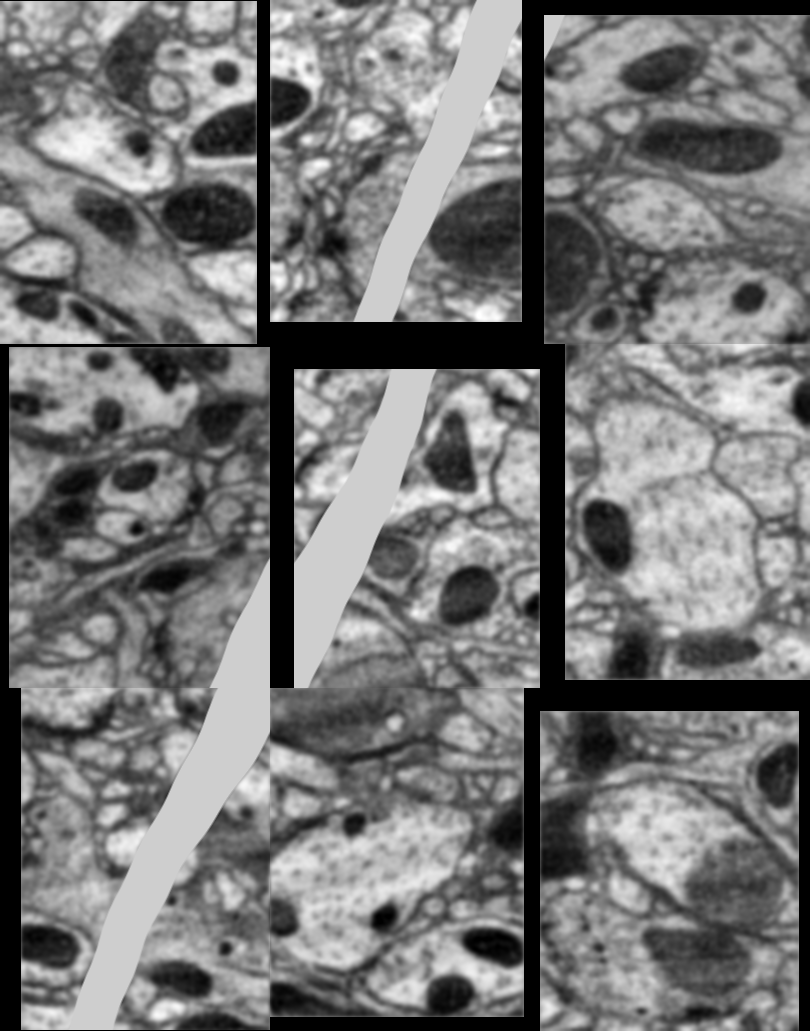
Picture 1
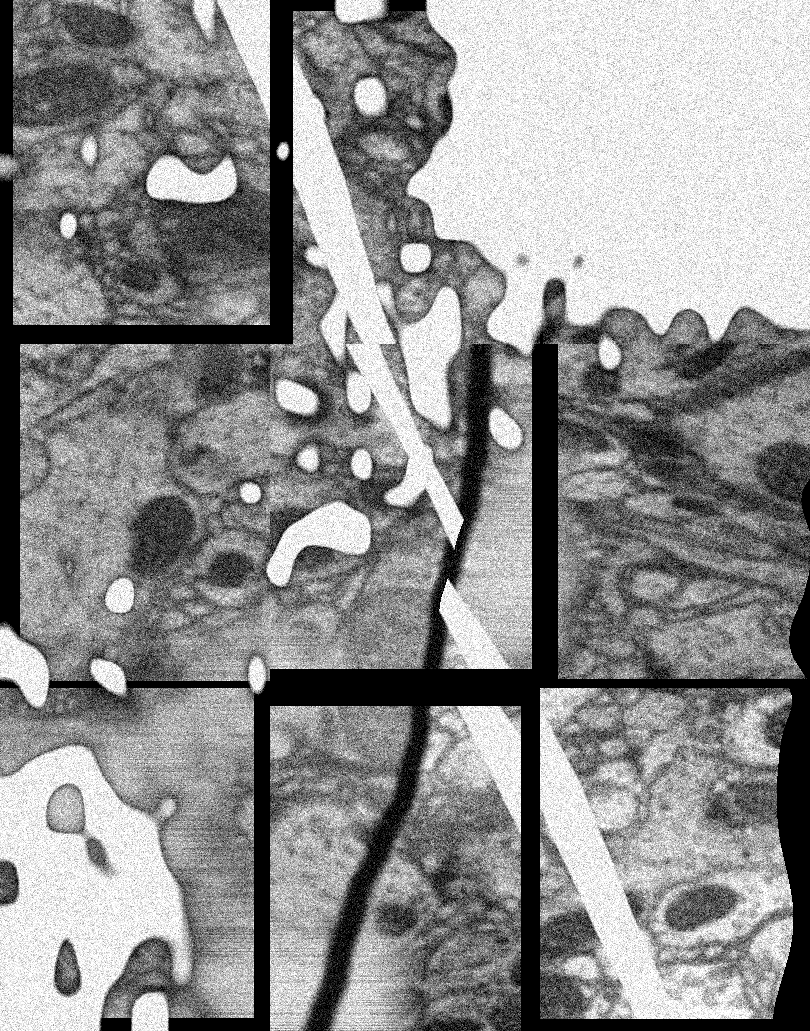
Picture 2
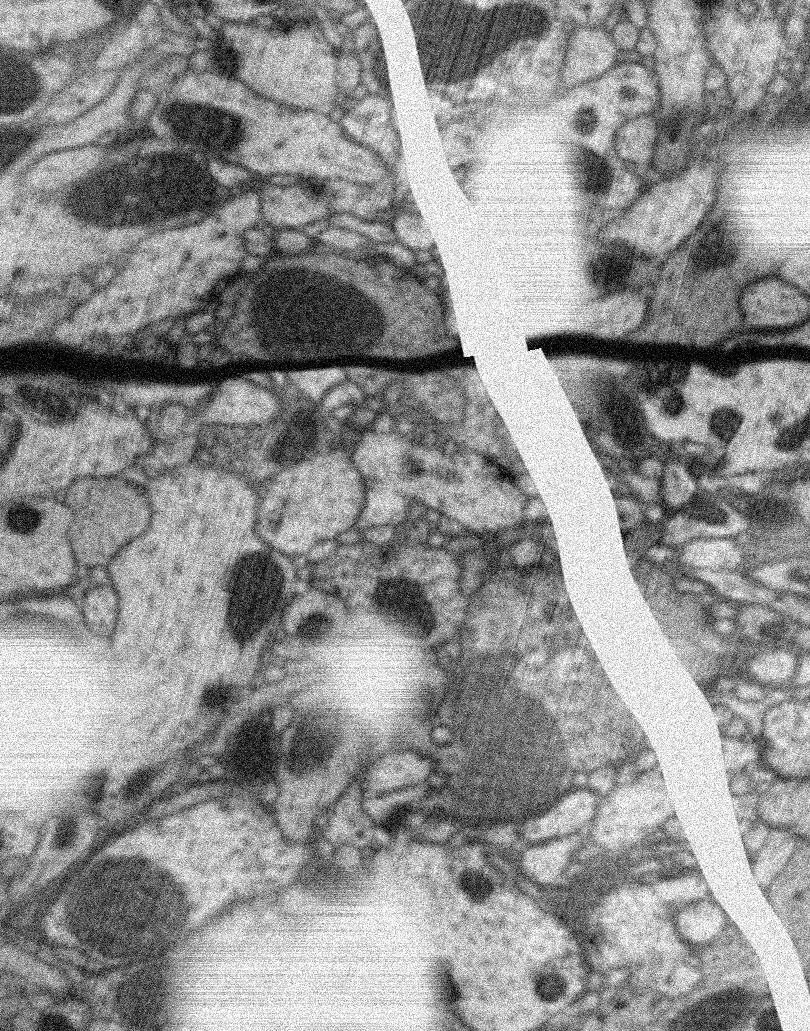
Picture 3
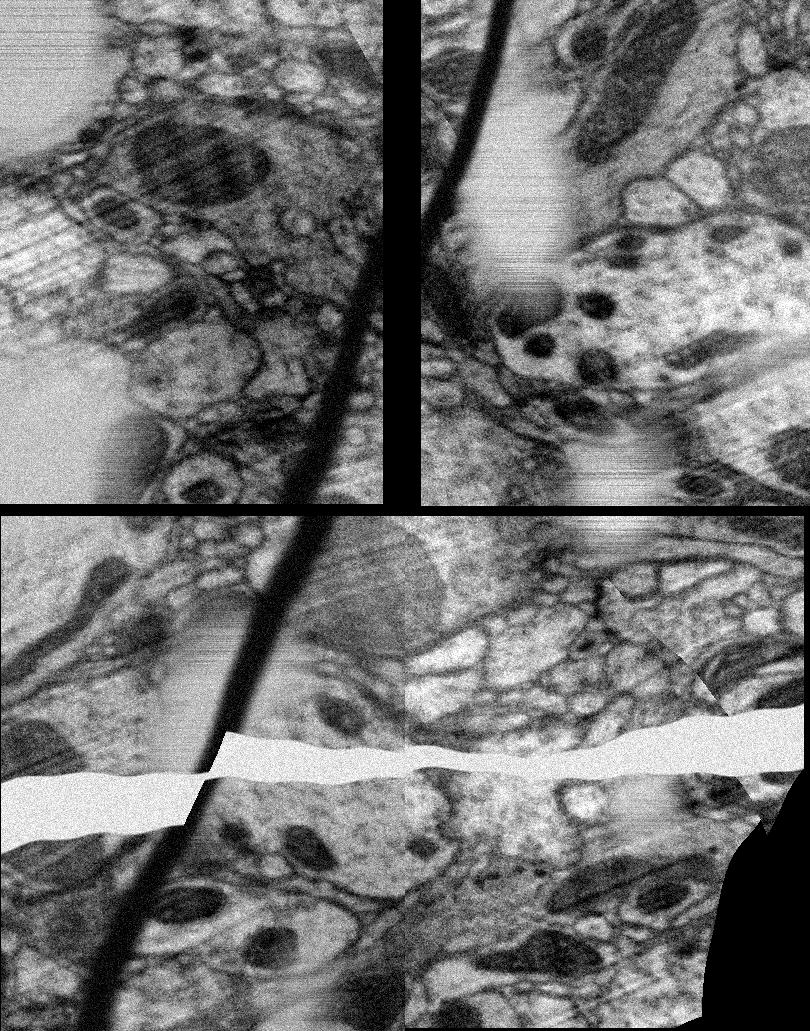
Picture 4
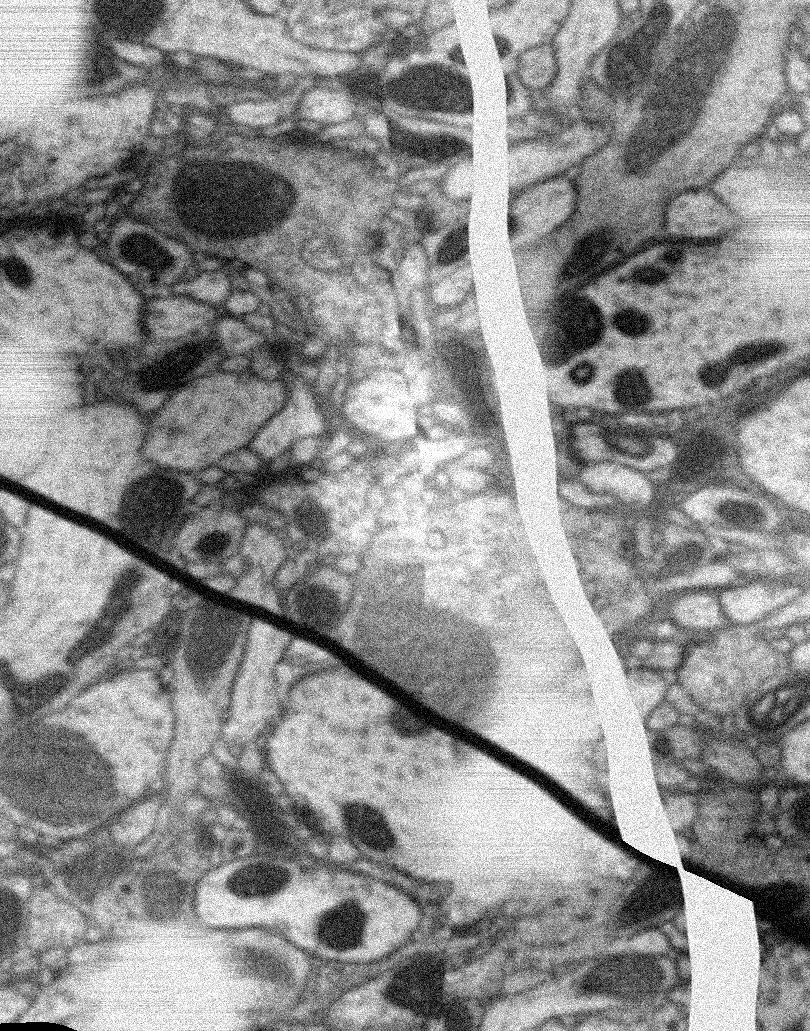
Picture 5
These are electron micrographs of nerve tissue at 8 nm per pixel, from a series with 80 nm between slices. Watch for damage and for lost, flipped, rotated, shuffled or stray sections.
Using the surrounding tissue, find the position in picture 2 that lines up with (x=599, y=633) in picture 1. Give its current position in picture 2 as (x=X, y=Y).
(x=174, y=626)

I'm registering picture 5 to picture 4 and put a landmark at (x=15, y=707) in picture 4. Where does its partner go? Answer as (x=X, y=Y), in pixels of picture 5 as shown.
(x=43, y=717)

